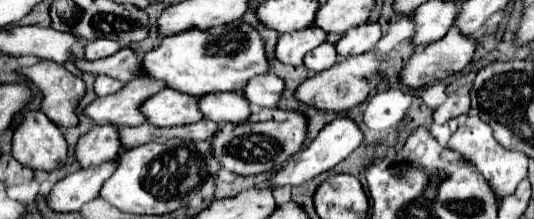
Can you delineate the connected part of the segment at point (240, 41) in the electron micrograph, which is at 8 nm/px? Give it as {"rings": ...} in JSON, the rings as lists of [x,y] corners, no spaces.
{"rings":[[[234,21],[208,31],[188,29],[164,37],[158,49],[152,49],[144,55],[144,69],[146,75],[166,81],[166,85],[176,91],[204,97],[220,91],[244,91],[252,77],[270,71],[270,59],[266,57],[262,35],[250,23]]]}

